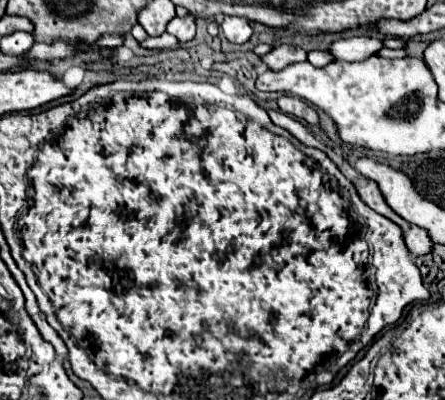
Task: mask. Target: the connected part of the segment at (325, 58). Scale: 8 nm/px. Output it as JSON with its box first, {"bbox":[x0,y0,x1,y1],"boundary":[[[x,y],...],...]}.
{"bbox":[309,51,333,67],"boundary":[[[309,51],[309,61],[315,67],[323,67],[323,65],[329,65],[333,61],[333,55],[329,51]]]}

